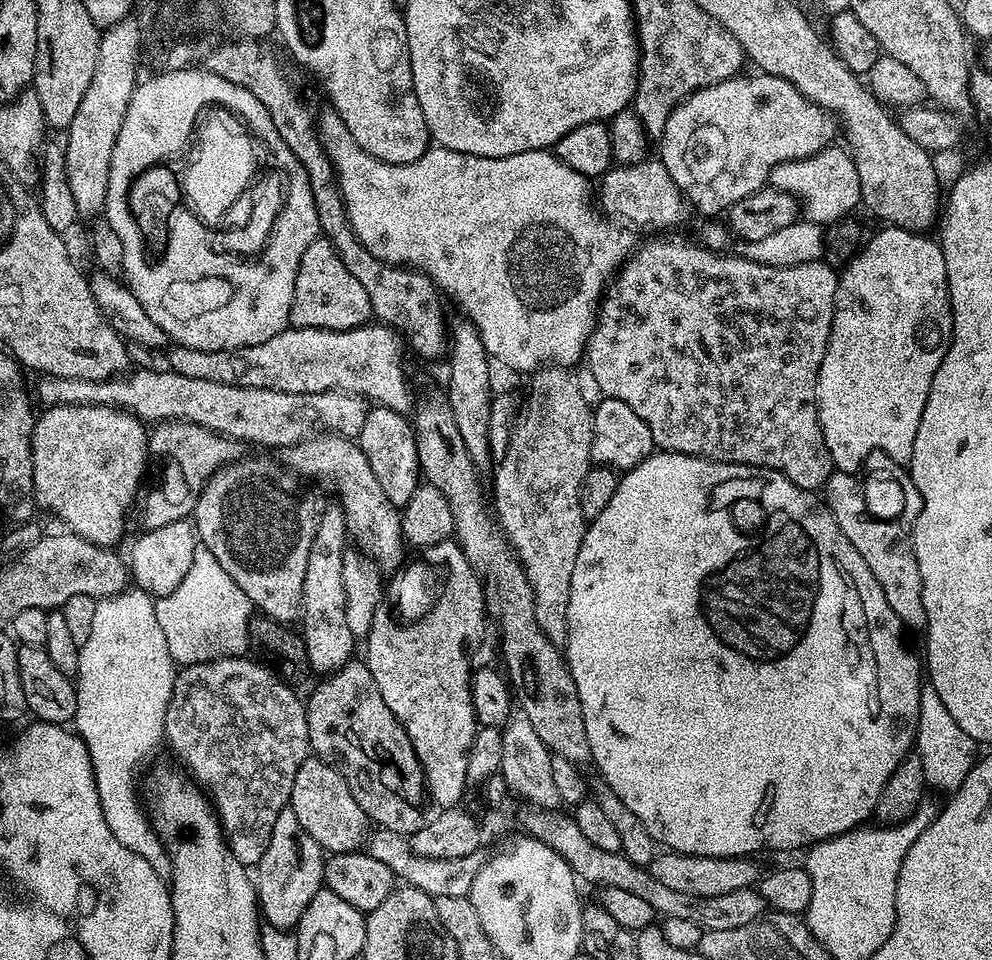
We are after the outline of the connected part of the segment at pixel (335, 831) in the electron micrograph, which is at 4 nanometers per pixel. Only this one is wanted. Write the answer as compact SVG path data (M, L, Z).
M309 758L298 766L290 806L294 814L298 814L302 830L306 830L306 834L310 834L310 838L314 838L314 842L318 842L325 853L357 851L369 835L368 816L362 806L358 806L346 778L339 768L327 764L325 760Z

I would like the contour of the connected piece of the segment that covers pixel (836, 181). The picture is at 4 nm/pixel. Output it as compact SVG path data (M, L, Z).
M829 146L818 154L807 156L801 160L782 162L772 167L768 176L768 184L779 192L789 192L795 196L802 216L809 224L827 226L835 220L843 220L857 207L861 207L860 183L858 170L854 166L851 155L843 147Z

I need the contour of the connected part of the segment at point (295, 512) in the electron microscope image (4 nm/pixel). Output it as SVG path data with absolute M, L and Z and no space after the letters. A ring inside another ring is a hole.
M245 455L241 459L232 461L231 464L227 464L224 468L219 468L217 472L212 473L211 476L205 479L203 488L200 489L198 495L195 497L195 500L197 500L194 531L202 547L210 550L210 554L214 554L214 558L218 558L218 566L222 566L222 570L226 570L226 574L230 574L230 578L234 578L234 582L238 582L242 594L246 594L246 598L252 603L253 609L259 610L263 615L268 616L272 620L292 622L292 619L295 616L297 619L302 612L306 562L310 558L310 546L316 533L318 512L317 509L312 509L311 498L300 489L301 481L283 463L277 462L275 464L274 461L267 460L264 456L247 456Z

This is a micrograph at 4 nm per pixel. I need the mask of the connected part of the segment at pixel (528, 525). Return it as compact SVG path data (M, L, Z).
M541 366L531 373L530 379L532 379L532 381L528 384L528 401L526 401L525 404L523 402L522 411L519 413L518 419L515 421L514 427L507 437L507 440L509 439L508 449L505 450L504 457L502 457L501 460L499 457L498 463L494 468L494 473L496 472L495 519L498 521L499 527L502 529L504 535L508 537L514 549L514 555L516 559L519 560L520 565L523 566L526 578L532 587L534 614L536 615L538 626L542 628L546 638L551 644L557 646L563 645L568 639L568 594L570 592L570 578L574 570L574 562L578 558L578 550L582 546L582 538L584 537L584 529L586 527L586 521L582 514L582 506L580 505L580 483L582 482L582 478L586 478L592 458L593 409L590 407L590 404L588 408L587 398L580 393L580 388L576 385L575 378L568 372L571 371L564 366Z

